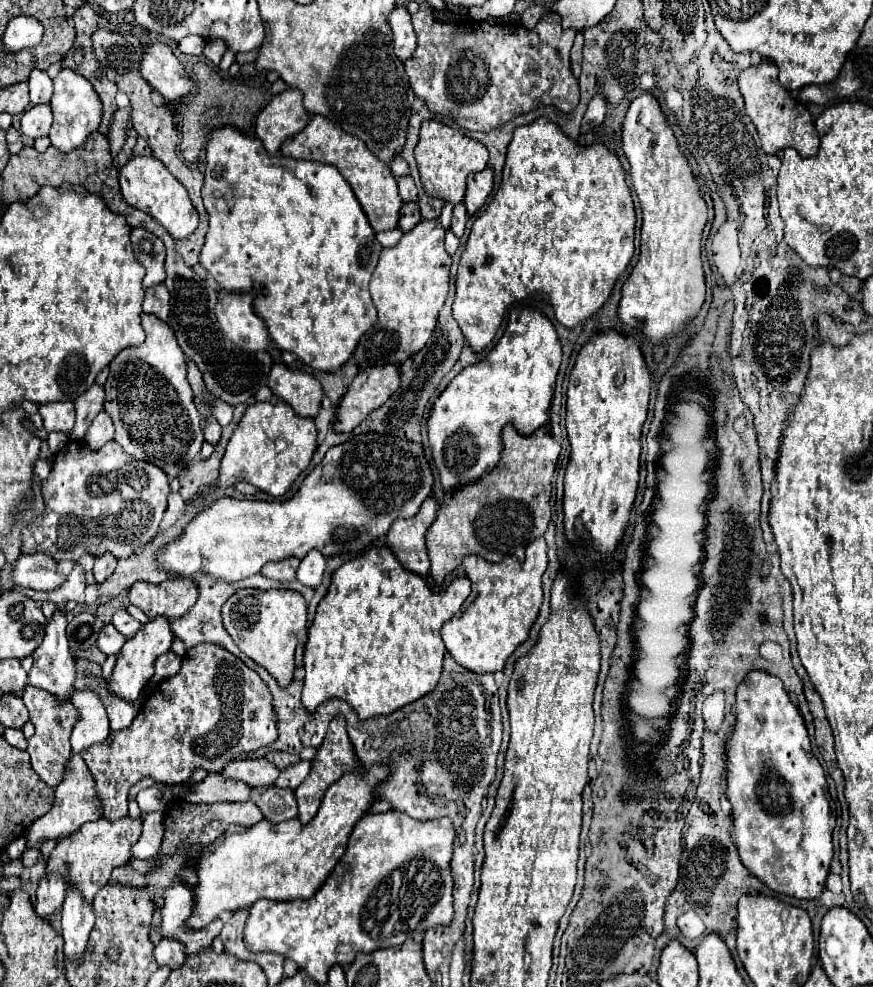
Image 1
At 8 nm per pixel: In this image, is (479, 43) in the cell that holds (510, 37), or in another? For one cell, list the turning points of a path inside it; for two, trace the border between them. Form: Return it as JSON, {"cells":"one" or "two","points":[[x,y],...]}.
{"cells":"one","points":[[499,55]]}

